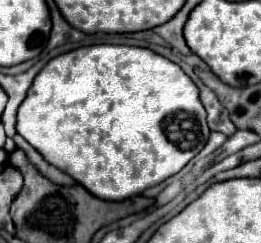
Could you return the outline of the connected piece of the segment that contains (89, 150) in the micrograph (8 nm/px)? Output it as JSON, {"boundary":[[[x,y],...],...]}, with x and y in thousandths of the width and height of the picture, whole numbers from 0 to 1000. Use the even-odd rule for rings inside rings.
{"boundary":[[[349,185],[349,193],[303,193],[287,210],[264,210],[264,218],[241,218],[241,226],[218,226],[211,243],[195,243],[149,292],[149,309],[134,317],[134,333],[126,333],[96,416],[88,416],[88,432],[73,440],[73,465],[65,465],[65,547],[80,564],[96,564],[195,679],[211,679],[241,712],[272,720],[341,794],[356,794],[364,811],[402,819],[402,827],[471,827],[487,811],[548,794],[556,778],[571,778],[571,770],[632,745],[640,728],[686,712],[785,605],[785,588],[801,572],[801,531],[793,531],[793,498],[785,498],[785,449],[778,449],[770,416],[762,416],[755,350],[663,251],[586,218],[579,202],[494,193],[494,185]]]}

